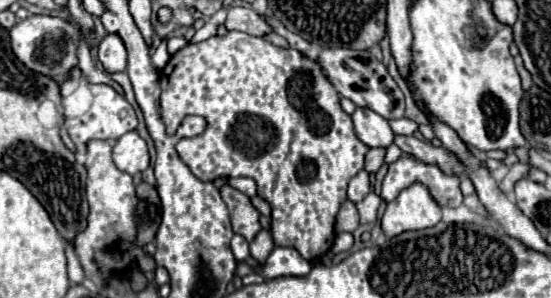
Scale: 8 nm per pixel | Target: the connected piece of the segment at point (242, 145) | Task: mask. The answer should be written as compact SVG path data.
M228 31L226 35L216 35L216 37L210 37L202 43L190 43L186 45L184 49L180 49L176 55L170 57L168 65L162 69L160 73L160 85L162 85L162 95L160 95L160 101L162 101L162 119L164 119L164 125L166 125L166 133L168 135L174 135L180 121L188 115L202 115L208 119L208 129L202 133L202 135L196 135L196 137L190 137L190 139L180 139L176 143L176 151L180 155L180 159L190 167L190 171L200 179L200 181L206 181L206 169L220 169L220 177L224 179L230 179L230 177L250 177L256 181L258 185L258 195L270 203L272 207L272 219L270 219L270 231L272 231L272 237L274 237L274 243L278 247L294 247L304 259L308 261L316 261L320 259L334 243L334 223L336 223L336 215L338 215L338 209L342 205L342 201L346 201L346 187L348 187L348 181L364 167L364 155L368 153L370 147L366 147L364 143L358 143L358 137L354 133L354 125L352 125L352 119L350 115L340 107L340 95L338 91L334 91L334 85L326 79L322 67L318 61L314 59L306 59L300 51L296 49L280 49L264 39L258 39L258 37L252 37L248 33L242 33L242 31Z

